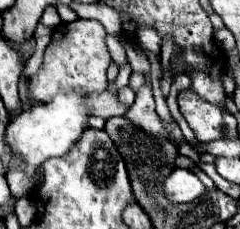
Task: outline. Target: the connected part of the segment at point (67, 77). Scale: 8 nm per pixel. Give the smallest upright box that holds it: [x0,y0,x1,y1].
[28,19,112,101]

